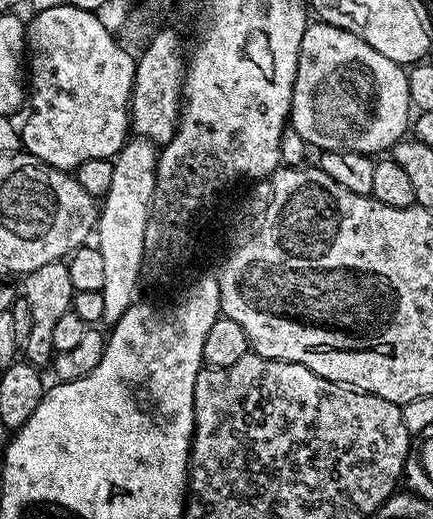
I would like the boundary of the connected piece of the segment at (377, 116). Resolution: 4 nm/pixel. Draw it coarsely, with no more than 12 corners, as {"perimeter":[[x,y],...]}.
{"perimeter":[[330,24],[299,46],[288,123],[321,152],[388,153],[408,71]]}

